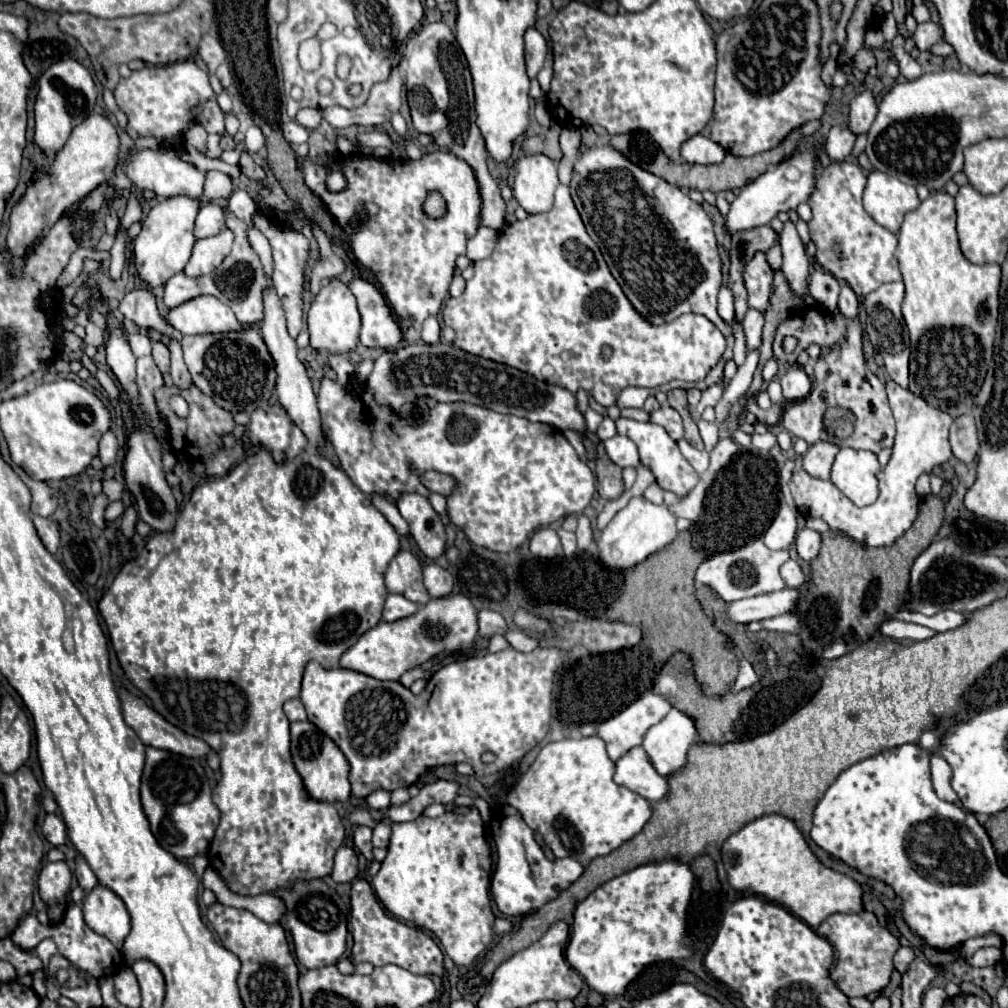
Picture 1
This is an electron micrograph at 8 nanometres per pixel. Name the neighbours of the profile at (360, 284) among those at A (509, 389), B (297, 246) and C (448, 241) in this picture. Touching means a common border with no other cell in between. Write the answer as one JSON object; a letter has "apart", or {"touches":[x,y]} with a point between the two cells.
{"A":{"touches":[391,348]},"B":"apart","C":{"touches":[388,303]}}

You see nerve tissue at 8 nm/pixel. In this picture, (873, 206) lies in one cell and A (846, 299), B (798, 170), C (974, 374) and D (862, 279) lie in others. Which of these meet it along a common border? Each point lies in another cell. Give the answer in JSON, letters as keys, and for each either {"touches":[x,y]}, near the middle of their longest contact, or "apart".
{"A":"apart","B":"apart","C":{"touches":[904,216]},"D":{"touches":[869,213]}}

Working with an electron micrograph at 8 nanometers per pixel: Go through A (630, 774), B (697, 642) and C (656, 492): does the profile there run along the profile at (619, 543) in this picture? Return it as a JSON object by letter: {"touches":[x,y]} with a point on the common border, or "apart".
{"A":"apart","B":{"touches":[653,552]},"C":{"touches":[652,502]}}

